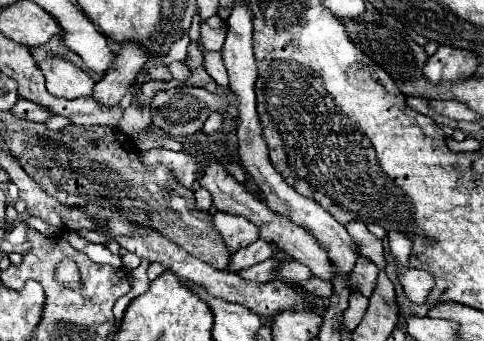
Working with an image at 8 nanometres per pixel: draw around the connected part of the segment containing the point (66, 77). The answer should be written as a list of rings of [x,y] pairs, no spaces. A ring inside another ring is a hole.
[[[45,58],[37,64],[45,76],[47,90],[53,96],[59,98],[79,98],[79,96],[91,96],[93,92],[93,80],[87,72],[77,68],[73,62],[65,58]]]

